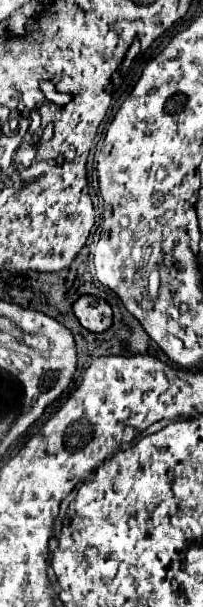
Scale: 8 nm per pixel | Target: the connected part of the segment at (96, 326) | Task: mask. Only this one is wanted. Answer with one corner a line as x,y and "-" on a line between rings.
93,295
79,297
73,305
73,311
75,311
79,323
93,333
103,333
113,323
111,305
107,301
93,297

